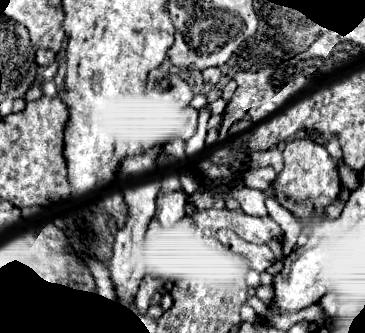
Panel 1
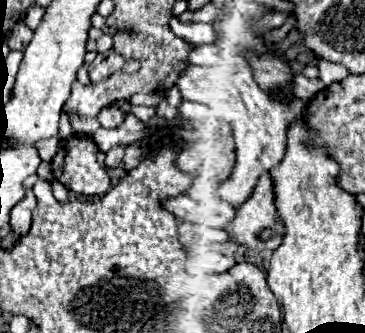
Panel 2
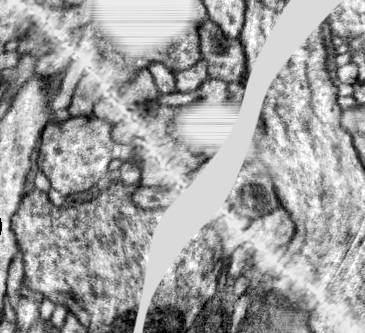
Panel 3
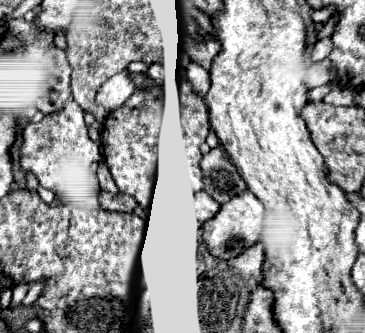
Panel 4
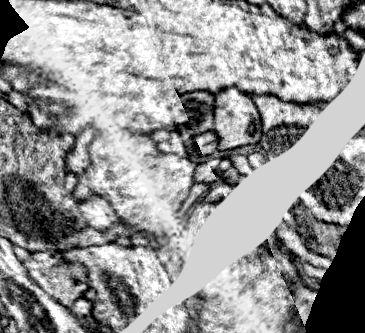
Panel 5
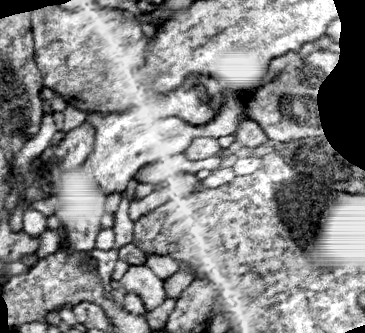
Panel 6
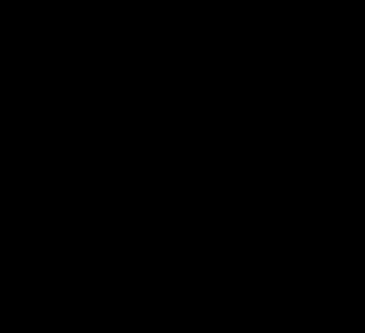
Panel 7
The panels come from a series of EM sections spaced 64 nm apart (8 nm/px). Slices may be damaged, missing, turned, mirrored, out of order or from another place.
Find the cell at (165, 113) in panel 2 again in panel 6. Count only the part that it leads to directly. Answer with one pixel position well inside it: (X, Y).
(105, 240)

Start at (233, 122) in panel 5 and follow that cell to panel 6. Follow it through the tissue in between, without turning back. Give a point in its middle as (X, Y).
(197, 100)

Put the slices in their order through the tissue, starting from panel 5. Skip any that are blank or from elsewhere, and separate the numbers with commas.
5, 4, 3, 1, 2, 6

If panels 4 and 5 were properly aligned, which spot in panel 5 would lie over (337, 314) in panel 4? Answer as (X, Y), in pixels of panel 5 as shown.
(345, 58)

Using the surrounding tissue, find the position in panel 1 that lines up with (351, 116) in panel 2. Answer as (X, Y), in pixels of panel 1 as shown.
(40, 173)

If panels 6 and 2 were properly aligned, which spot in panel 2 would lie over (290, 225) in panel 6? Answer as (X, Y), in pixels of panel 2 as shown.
(116, 282)

